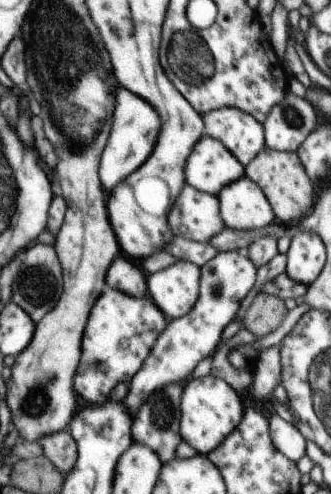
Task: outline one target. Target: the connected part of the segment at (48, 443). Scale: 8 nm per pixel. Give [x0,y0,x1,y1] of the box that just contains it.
[36,429,78,478]

